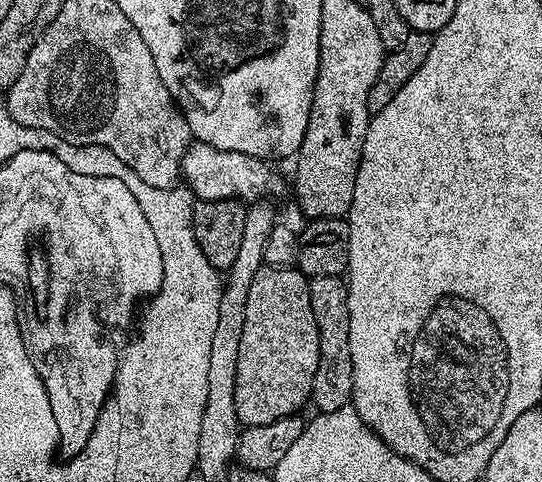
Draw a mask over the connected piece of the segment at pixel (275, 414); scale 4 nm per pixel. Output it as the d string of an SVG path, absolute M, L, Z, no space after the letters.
M261 268L254 276L254 284L250 284L250 292L246 296L246 316L242 320L242 340L238 340L238 364L234 380L234 412L238 412L241 427L261 426L274 420L282 420L286 416L296 414L312 397L314 372L318 372L320 349L318 348L318 324L314 324L314 308L310 308L309 279L295 268Z

